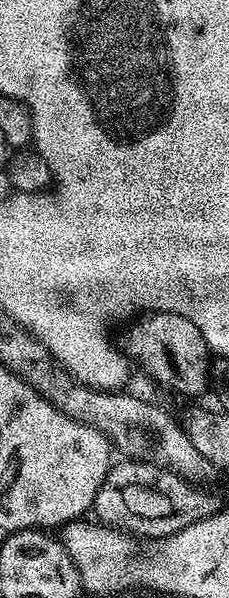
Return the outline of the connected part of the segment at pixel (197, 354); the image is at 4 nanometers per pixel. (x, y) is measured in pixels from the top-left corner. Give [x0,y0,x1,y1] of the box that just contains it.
[123,311,211,397]

